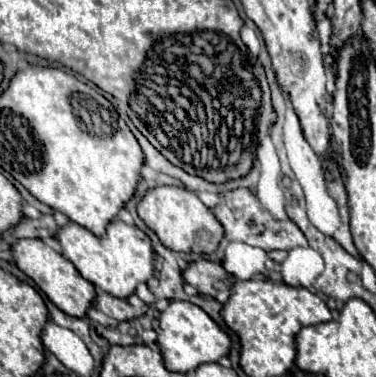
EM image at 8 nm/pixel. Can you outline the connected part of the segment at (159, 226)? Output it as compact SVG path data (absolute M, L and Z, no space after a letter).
M154 187L144 193L136 207L140 219L158 235L162 245L172 251L184 253L212 253L216 251L224 229L214 213L188 189L184 187Z

